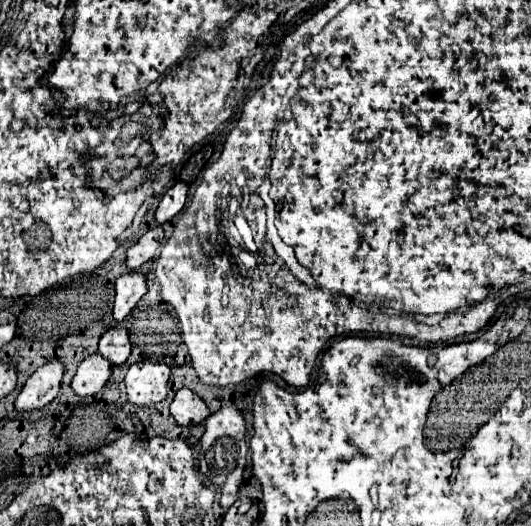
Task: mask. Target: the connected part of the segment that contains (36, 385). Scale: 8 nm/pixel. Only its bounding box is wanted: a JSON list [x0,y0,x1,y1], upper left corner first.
[16,359,64,411]

